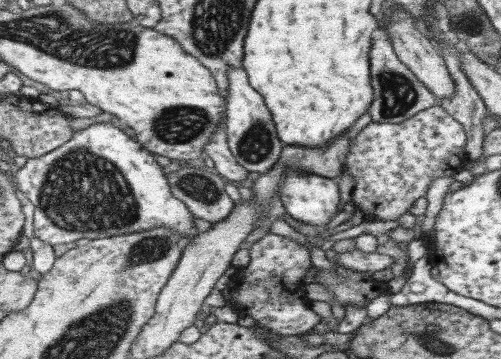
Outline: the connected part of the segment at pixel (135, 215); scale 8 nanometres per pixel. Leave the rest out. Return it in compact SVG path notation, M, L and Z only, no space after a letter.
M112 122L92 123L92 125L76 130L70 140L46 155L29 159L16 174L19 189L28 197L34 206L32 228L36 238L51 246L58 243L72 243L82 237L96 238L138 232L168 226L176 230L182 240L196 236L194 215L180 199L172 195L165 169L154 159L154 156L134 139L131 139L122 127Z

